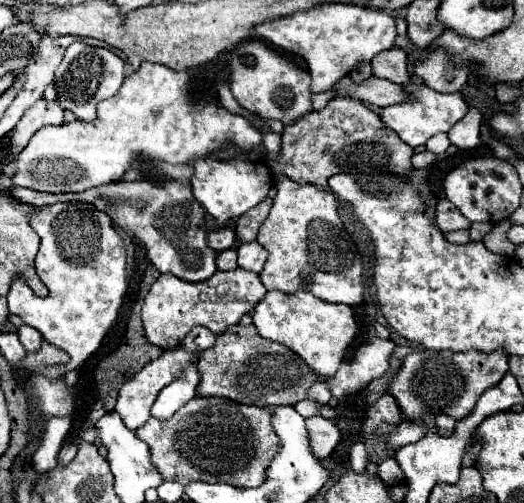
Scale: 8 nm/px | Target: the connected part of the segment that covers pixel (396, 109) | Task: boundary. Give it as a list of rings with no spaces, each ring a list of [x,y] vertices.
[[[412,80],[406,82],[406,84],[402,84],[402,90],[406,92],[408,100],[404,100],[400,104],[394,104],[394,106],[382,108],[380,118],[382,118],[382,122],[388,128],[392,128],[412,148],[424,144],[428,138],[432,138],[438,132],[448,132],[468,112],[468,102],[466,102],[466,98],[464,98],[462,92],[442,94],[442,92],[436,92],[436,90],[432,90],[432,88],[424,86],[424,84],[418,86]]]

